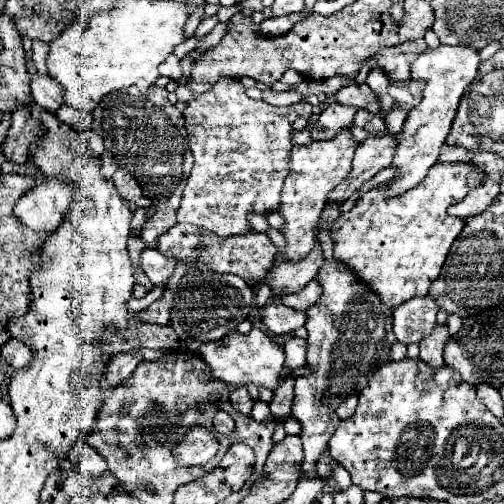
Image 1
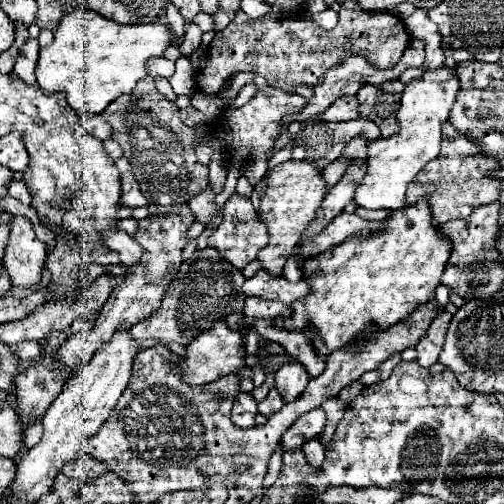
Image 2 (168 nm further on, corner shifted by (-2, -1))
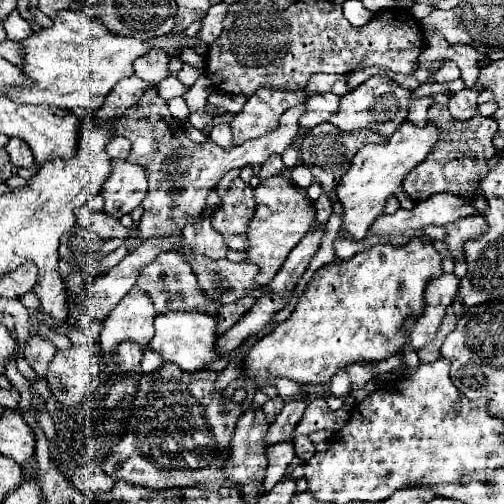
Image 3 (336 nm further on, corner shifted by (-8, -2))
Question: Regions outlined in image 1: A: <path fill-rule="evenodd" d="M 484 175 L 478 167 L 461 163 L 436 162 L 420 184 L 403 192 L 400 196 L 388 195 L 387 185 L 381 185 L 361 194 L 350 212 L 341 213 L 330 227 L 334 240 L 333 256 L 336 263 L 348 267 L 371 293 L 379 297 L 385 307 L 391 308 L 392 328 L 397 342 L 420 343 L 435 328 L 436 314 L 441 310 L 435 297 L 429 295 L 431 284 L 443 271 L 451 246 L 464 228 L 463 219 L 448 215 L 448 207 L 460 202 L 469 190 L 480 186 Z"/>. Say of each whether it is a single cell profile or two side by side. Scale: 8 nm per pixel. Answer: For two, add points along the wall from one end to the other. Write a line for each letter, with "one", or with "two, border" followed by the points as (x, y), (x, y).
A: two, border (428, 295), (416, 296), (401, 303), (393, 310)

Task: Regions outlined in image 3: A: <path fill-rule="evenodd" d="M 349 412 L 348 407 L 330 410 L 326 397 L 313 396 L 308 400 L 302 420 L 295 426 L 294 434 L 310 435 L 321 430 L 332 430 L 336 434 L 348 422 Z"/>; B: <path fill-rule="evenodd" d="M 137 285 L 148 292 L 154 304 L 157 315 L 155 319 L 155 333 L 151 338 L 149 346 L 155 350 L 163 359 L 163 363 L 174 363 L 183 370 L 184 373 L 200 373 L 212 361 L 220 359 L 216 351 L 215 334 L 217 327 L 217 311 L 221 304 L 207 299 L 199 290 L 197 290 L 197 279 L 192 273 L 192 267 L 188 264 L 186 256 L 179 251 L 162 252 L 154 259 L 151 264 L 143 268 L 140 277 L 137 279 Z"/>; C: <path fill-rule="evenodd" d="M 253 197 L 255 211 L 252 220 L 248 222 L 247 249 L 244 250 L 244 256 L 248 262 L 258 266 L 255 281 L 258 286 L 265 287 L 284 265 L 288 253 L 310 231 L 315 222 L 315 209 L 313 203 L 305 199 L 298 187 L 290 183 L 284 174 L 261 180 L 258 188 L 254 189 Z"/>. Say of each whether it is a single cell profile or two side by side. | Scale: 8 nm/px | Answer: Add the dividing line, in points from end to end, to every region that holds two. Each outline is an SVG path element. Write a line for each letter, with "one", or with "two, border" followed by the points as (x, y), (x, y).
A: one
B: two, border (157, 313), (166, 310), (201, 307), (210, 315), (216, 317)
C: one

